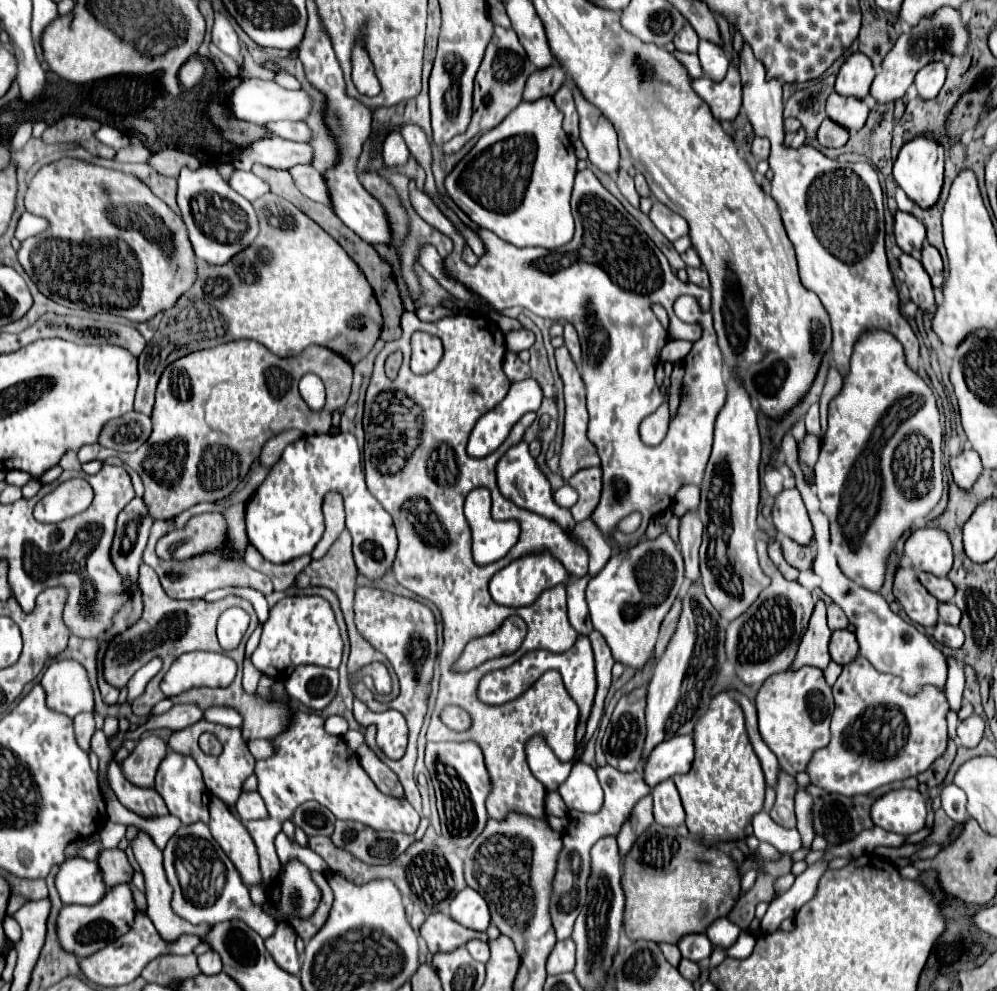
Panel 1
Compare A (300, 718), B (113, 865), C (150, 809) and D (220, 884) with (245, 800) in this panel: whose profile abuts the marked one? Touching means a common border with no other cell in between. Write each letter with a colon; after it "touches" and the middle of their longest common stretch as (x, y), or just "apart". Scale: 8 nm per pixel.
A: touches (264, 805)
B: apart
C: apart
D: apart

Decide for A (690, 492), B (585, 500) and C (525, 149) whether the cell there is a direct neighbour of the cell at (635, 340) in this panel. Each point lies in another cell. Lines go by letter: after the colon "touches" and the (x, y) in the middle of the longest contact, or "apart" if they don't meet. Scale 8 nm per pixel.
A: touches (679, 489)
B: touches (600, 490)
C: touches (541, 246)

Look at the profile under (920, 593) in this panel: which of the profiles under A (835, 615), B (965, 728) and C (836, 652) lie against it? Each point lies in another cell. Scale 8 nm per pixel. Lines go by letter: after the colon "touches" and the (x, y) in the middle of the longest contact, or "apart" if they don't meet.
A: apart
B: apart
C: apart

